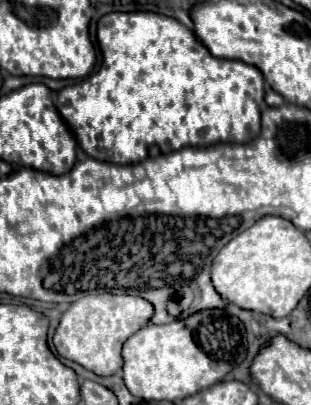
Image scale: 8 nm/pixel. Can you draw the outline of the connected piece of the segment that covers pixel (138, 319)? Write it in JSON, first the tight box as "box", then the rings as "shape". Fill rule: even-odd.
{"box":[54,293,154,377],"shape":[[[112,293],[84,295],[76,303],[72,303],[68,311],[62,315],[60,325],[54,333],[54,347],[60,357],[66,357],[100,377],[114,375],[116,371],[122,369],[120,351],[124,341],[140,327],[144,327],[152,317],[152,313],[154,307],[140,297],[112,295]]]}

